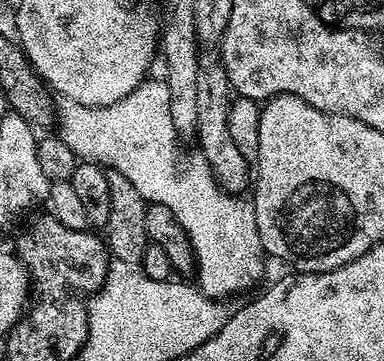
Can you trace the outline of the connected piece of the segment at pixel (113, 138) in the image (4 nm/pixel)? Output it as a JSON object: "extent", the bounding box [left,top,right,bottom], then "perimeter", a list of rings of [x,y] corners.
{"extent":[86,84,264,300],"perimeter":[[[161,84],[158,86],[158,110],[150,110],[150,114],[146,114],[146,110],[142,110],[134,98],[130,98],[130,102],[122,101],[122,106],[116,104],[109,107],[105,112],[98,108],[86,108],[86,118],[90,118],[90,126],[86,126],[86,134],[90,134],[90,141],[86,142],[86,146],[90,147],[90,162],[96,164],[98,154],[102,154],[102,158],[110,158],[110,162],[118,162],[118,166],[122,166],[122,158],[130,158],[130,162],[134,162],[134,150],[142,154],[142,166],[122,166],[121,177],[136,187],[139,196],[145,198],[147,203],[169,208],[178,229],[190,243],[190,253],[198,270],[197,289],[208,298],[226,300],[231,297],[229,294],[252,289],[262,278],[264,251],[258,239],[254,207],[247,199],[245,202],[242,198],[233,198],[230,195],[233,193],[218,185],[201,153],[194,152],[191,158],[178,155],[178,146],[170,135],[174,130],[174,118],[170,115],[171,98],[171,87],[162,90]]]}

